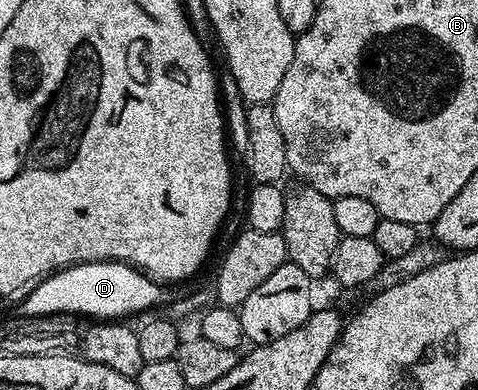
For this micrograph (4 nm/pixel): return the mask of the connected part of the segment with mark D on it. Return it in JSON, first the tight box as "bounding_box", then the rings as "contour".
{"bounding_box":[17,261,166,319],"contour":[[[107,261],[104,263],[83,263],[55,272],[38,283],[27,294],[17,314],[21,318],[40,315],[94,315],[96,319],[118,319],[128,313],[138,313],[156,306],[164,300],[166,293],[145,272],[129,264]]]}

